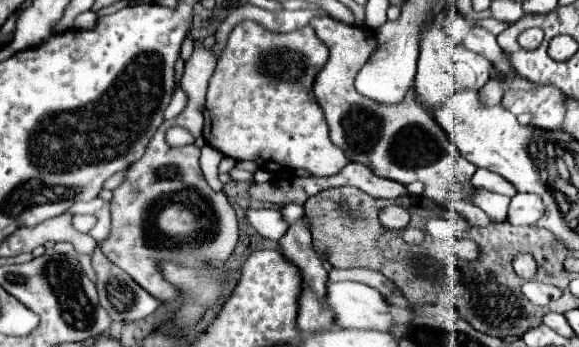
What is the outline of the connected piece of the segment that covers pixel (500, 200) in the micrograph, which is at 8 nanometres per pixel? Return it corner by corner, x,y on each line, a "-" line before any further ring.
473,189
469,197
463,197
465,203
473,203
479,209
483,209
493,221
505,221
507,219
507,207
511,203
509,197
503,197
499,193
487,191
487,189

